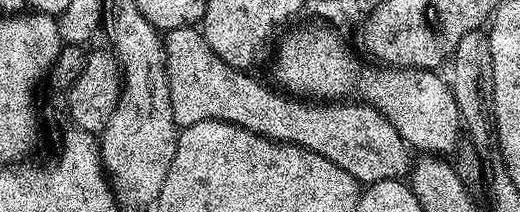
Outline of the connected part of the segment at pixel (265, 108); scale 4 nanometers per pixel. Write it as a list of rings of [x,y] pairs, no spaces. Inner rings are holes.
[[[199,27],[167,29],[163,37],[164,71],[168,77],[170,110],[177,129],[183,130],[194,126],[194,122],[221,120],[227,124],[237,124],[254,134],[277,140],[283,144],[297,144],[314,154],[322,154],[334,166],[342,166],[361,185],[377,184],[383,180],[403,177],[409,171],[410,149],[404,140],[386,122],[380,112],[359,102],[307,102],[302,98],[291,98],[281,91],[271,92],[266,85],[247,71],[230,66],[210,50],[203,31]]]

